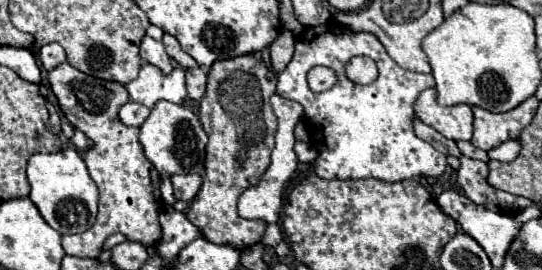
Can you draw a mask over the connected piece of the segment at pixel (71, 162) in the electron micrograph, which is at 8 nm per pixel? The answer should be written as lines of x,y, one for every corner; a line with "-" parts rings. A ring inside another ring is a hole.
74,146
56,154
34,154
28,160
30,200
42,214
42,218
60,234
82,234
96,222
98,188
88,174
88,168

